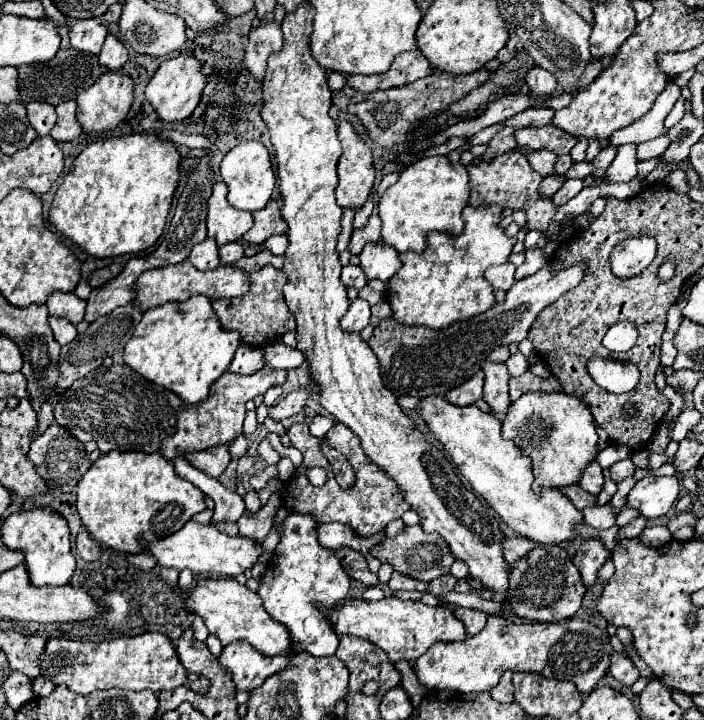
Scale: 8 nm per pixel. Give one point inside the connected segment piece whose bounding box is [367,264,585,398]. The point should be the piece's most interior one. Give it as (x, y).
(415, 360)

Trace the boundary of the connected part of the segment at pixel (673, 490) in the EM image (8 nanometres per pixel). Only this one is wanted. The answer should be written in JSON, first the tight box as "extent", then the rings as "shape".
{"extent":[625,476,679,518],"shape":[[[645,476],[637,480],[625,498],[627,508],[637,508],[647,518],[661,518],[669,512],[679,496],[679,480],[675,476]]]}

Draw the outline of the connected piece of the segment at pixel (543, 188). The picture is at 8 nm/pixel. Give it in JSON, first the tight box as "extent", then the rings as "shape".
{"extent":[539,174,565,198],"shape":[[[549,174],[549,176],[545,176],[545,180],[543,180],[541,186],[539,186],[541,196],[545,196],[545,198],[553,196],[553,194],[563,186],[563,182],[565,182],[565,178],[559,176],[559,174]]]}

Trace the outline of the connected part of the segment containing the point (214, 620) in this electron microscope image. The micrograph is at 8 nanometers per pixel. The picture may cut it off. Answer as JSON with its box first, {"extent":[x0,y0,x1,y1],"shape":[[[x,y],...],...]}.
{"extent":[183,578,291,656],"shape":[[[233,578],[197,580],[195,588],[189,590],[189,596],[183,608],[189,614],[201,616],[209,634],[215,634],[223,646],[235,640],[247,640],[251,646],[255,646],[259,652],[267,656],[275,656],[275,652],[283,652],[291,648],[291,636],[287,628],[283,624],[273,622],[267,610],[261,606],[261,600],[257,598],[257,594]]]}

